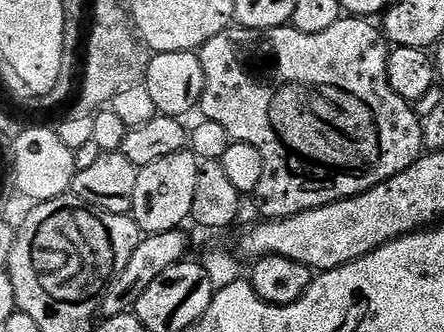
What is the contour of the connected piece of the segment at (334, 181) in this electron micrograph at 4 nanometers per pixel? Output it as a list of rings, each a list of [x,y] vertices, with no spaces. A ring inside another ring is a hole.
[[[343,17],[331,25],[331,29],[323,29],[323,33],[299,33],[292,25],[276,27],[270,31],[256,31],[246,27],[231,25],[223,33],[211,37],[199,49],[203,73],[205,74],[205,88],[199,104],[199,111],[205,119],[215,121],[227,129],[230,140],[247,145],[255,145],[259,153],[263,153],[263,177],[259,181],[255,192],[257,210],[266,220],[286,219],[311,209],[319,209],[323,205],[331,205],[335,201],[350,199],[362,195],[375,185],[403,173],[414,161],[420,159],[425,147],[425,128],[423,119],[414,111],[414,104],[410,100],[399,97],[395,89],[391,89],[391,81],[387,77],[387,61],[391,44],[385,38],[384,30],[377,27],[376,22],[365,17]],[[241,51],[249,59],[261,59],[265,71],[249,71],[245,63],[241,63]]]

